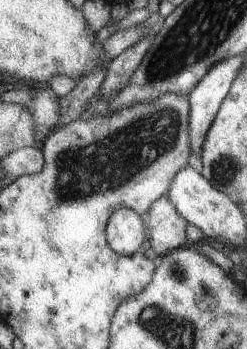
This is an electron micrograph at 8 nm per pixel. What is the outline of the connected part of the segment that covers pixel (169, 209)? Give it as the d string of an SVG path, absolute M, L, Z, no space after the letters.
M160 195L149 206L148 214L147 237L156 254L161 255L168 249L187 246L187 222L176 212L175 206L166 195Z

